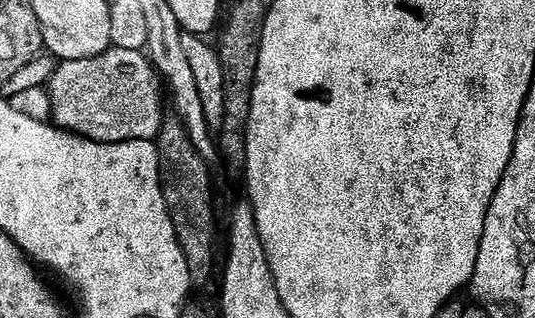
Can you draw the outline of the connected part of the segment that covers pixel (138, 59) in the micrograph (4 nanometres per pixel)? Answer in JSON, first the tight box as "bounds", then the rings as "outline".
{"bounds":[51,48,165,142],"outline":[[[112,48],[101,56],[89,60],[69,60],[59,62],[51,77],[51,114],[54,125],[70,134],[79,134],[94,142],[128,142],[129,140],[158,139],[159,129],[163,127],[165,94],[161,89],[161,79],[155,73],[151,59],[141,50]]]}

